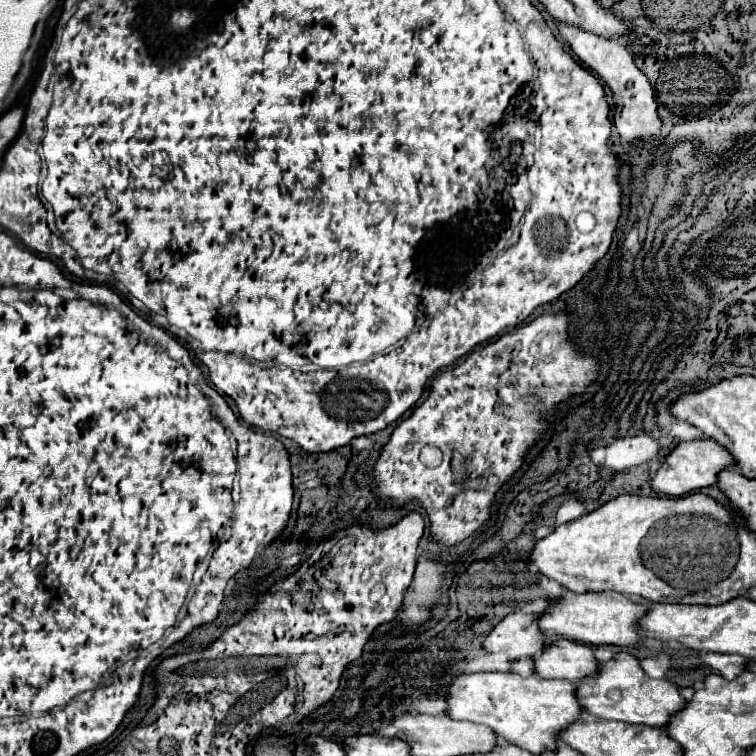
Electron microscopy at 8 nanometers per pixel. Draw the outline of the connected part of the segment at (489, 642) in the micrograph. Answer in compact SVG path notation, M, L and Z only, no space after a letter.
M512 612L502 618L488 636L482 640L482 648L486 652L506 652L510 658L522 658L536 654L544 640L536 626L538 614Z

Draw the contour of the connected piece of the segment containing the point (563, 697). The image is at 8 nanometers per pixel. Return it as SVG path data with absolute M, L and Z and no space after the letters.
M476 672L460 674L448 688L446 714L454 720L470 720L488 726L498 738L520 746L532 754L544 748L556 748L556 734L578 720L580 706L574 698L576 682L544 680L536 674L520 676L516 672Z

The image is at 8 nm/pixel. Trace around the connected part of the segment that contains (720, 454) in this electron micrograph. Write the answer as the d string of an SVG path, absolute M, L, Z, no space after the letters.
M698 438L698 440L690 440L690 442L678 442L668 456L664 456L660 468L654 472L654 476L650 478L650 486L654 492L662 492L668 496L682 496L690 490L698 490L710 484L716 484L716 474L726 468L732 466L732 456L718 446L714 440L708 438Z

